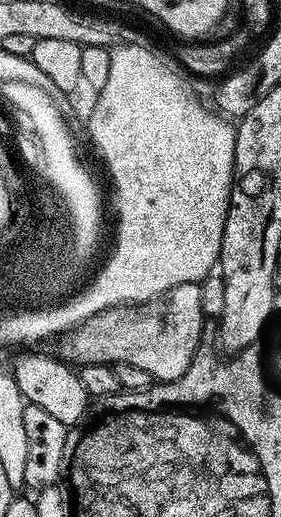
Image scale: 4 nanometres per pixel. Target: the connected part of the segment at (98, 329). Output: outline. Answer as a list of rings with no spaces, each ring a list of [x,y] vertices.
[[[186,282],[168,290],[158,301],[146,304],[124,304],[102,310],[74,330],[62,335],[62,357],[71,364],[105,364],[124,362],[133,368],[145,368],[152,379],[172,382],[193,364],[193,356],[203,338],[205,315],[201,304],[202,285]]]

